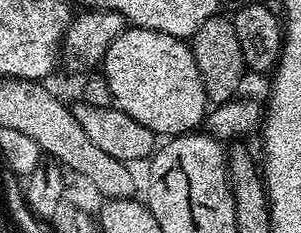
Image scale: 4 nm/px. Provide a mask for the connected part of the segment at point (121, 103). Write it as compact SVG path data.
M127 27L116 38L116 42L108 46L106 59L102 61L100 68L112 90L116 107L124 114L136 118L140 126L148 126L148 130L152 130L159 137L173 138L189 134L203 123L207 115L208 101L204 82L200 78L200 70L196 70L196 58L185 39L147 28Z

